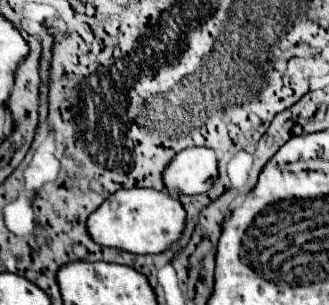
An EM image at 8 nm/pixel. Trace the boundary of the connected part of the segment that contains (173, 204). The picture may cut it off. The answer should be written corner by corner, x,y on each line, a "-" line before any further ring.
131,188
131,190
117,190
111,194
87,220
87,230
91,238
101,246
119,248
131,254
161,254
179,236
183,236
187,212
179,198
153,188

